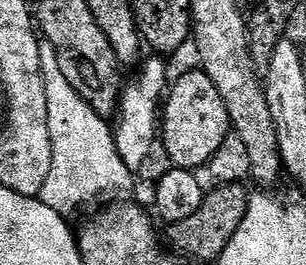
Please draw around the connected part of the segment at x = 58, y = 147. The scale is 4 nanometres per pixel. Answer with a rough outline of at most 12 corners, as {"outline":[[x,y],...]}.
{"outline":[[39,43],[52,170],[41,201],[63,218],[135,173],[111,129]]}

